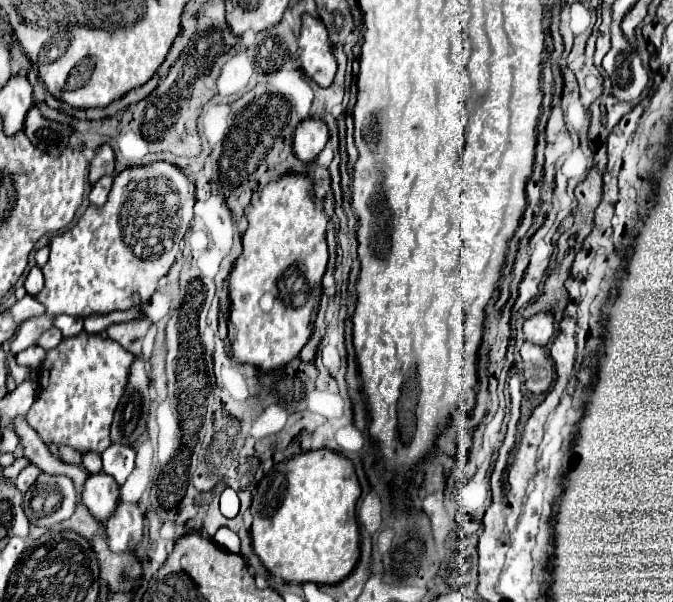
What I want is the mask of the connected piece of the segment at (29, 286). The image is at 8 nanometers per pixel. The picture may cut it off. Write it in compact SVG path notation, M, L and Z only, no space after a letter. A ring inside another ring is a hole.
M34 266L32 270L30 270L30 274L28 274L28 278L26 278L26 282L24 282L24 288L26 288L26 292L28 294L38 294L42 288L44 288L44 276L42 276L42 270L38 268L38 266Z

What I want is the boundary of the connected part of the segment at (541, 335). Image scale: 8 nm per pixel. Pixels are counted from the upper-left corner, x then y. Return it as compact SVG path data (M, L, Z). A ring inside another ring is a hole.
M542 310L524 322L524 334L528 340L538 344L548 344L554 334L554 318L550 310Z

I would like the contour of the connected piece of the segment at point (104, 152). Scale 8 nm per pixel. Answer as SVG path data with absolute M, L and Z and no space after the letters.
M108 144L98 148L90 164L90 184L96 184L106 174L114 174L114 150Z

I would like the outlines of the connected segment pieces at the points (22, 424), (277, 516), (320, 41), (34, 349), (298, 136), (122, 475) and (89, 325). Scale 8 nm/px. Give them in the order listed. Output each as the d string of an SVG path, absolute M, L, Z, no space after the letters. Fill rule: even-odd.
M24 416L14 420L14 430L16 430L18 438L20 438L22 452L24 452L24 458L28 462L36 464L46 474L66 474L68 478L74 480L74 486L76 486L78 494L82 492L82 482L88 478L88 472L84 468L72 466L72 464L64 464L62 460L54 458L52 452L48 450L48 446L42 442L38 432L26 422Z
M334 450L302 452L276 464L258 484L250 506L254 516L250 528L254 552L272 574L286 582L342 582L360 558L356 522L356 500L360 492L354 464Z
M302 14L302 32L298 38L302 70L318 86L330 86L336 74L336 60L332 56L332 44L328 40L326 26L320 18Z
M30 346L24 352L20 352L16 356L16 360L20 366L28 366L30 370L38 370L40 364L44 362L44 356L46 356L46 352L40 346Z
M306 118L294 132L294 154L302 162L312 162L328 142L328 126L320 118Z
M112 444L102 452L102 464L106 474L110 474L120 486L128 480L128 476L134 470L134 446L126 444Z
M130 308L126 312L114 312L114 314L90 315L84 318L83 328L88 333L98 334L113 323L130 322L142 316L144 316L142 308Z

